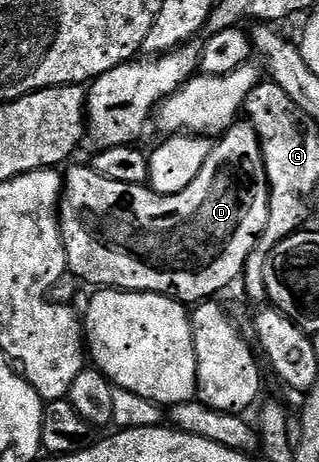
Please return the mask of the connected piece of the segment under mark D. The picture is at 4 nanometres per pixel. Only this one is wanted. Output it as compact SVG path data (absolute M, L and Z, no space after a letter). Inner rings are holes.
M249 121L235 122L234 126L222 132L220 138L211 146L208 161L204 161L204 169L196 173L196 181L188 185L188 189L180 189L175 195L157 195L149 186L141 183L125 183L112 181L94 171L93 166L74 167L64 175L62 198L58 205L58 225L62 228L62 244L66 250L66 265L68 271L74 274L83 284L91 283L94 289L117 289L120 291L147 291L157 295L166 295L177 299L183 305L197 305L203 301L218 297L225 287L237 284L246 268L252 249L256 249L258 239L268 225L268 205L270 204L270 186L264 169L262 156L262 141L258 138L256 129Z

